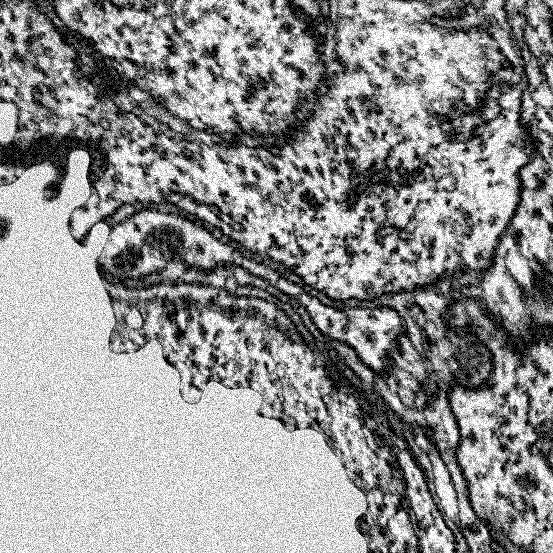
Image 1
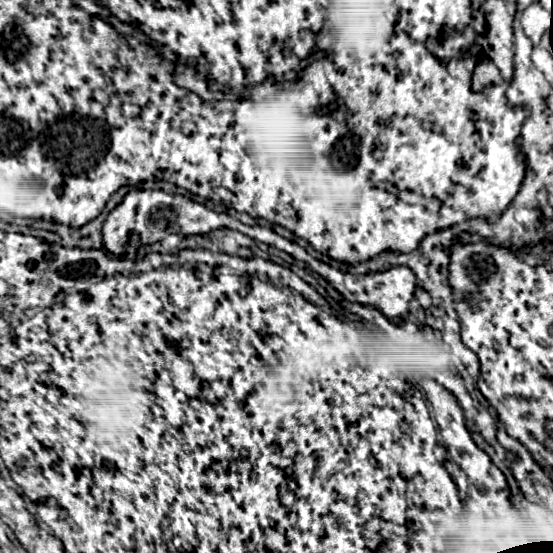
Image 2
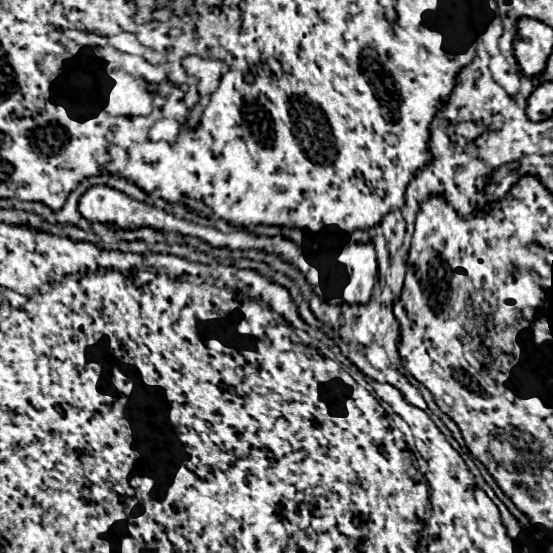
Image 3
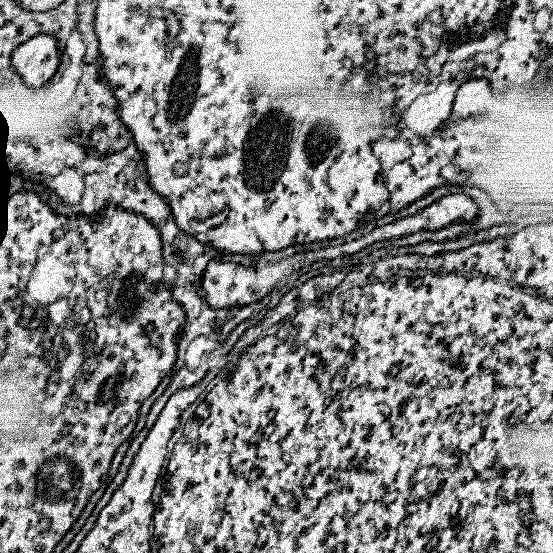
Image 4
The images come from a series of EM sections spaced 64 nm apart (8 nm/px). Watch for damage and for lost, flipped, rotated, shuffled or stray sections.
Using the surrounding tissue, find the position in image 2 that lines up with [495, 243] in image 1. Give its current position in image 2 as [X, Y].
[507, 209]

